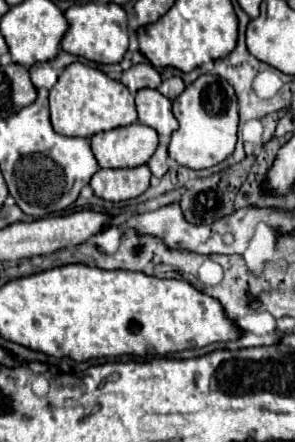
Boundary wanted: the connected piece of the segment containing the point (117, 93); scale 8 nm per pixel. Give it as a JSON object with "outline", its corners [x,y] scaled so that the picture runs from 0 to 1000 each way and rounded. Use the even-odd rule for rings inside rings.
{"outline":[[[244,143],[197,174],[190,192],[169,201],[169,274],[190,301],[292,310],[339,296],[373,296],[393,287],[427,287],[468,274],[454,215],[407,188],[359,174],[346,161],[312,156],[278,143]]]}

